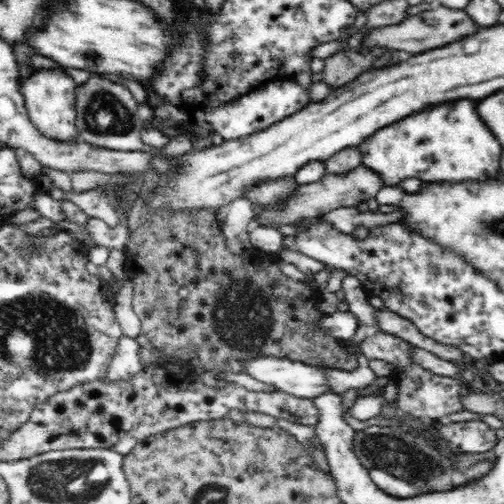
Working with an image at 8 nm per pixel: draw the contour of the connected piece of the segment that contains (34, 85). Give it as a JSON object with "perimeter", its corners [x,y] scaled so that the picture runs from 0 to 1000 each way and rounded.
{"perimeter":[[[125,133],[67,137],[48,161],[44,183],[56,230],[73,258],[95,274],[131,282],[139,274],[157,276],[157,254],[151,252],[151,171]]]}

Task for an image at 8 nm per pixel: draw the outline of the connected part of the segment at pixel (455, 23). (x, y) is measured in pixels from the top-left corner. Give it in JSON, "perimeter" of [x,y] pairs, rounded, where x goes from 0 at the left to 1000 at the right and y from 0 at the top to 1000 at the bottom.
{"perimeter":[[[873,12],[867,20],[843,20],[812,32],[794,48],[738,54],[738,58],[726,60],[718,87],[732,97],[754,91],[754,95],[778,95],[778,99],[804,99],[815,109],[823,109],[913,79],[915,73],[929,71],[931,65],[942,65],[952,56],[923,20],[901,20],[899,16]]]}

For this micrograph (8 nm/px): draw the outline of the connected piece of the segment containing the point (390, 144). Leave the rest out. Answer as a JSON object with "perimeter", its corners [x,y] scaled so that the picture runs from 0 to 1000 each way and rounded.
{"perimeter":[[[913,196],[865,212],[845,212],[823,228],[806,230],[774,250],[756,254],[708,290],[718,308],[718,327],[754,349],[758,363],[774,371],[794,369],[808,353],[827,353],[845,365],[986,359],[994,341],[992,310],[998,306],[998,290],[944,230],[940,202],[944,200]]]}

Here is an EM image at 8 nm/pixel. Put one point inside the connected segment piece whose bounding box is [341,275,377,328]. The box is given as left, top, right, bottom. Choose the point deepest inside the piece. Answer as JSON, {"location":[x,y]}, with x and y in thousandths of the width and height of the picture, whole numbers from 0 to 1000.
{"location":[702,585]}

